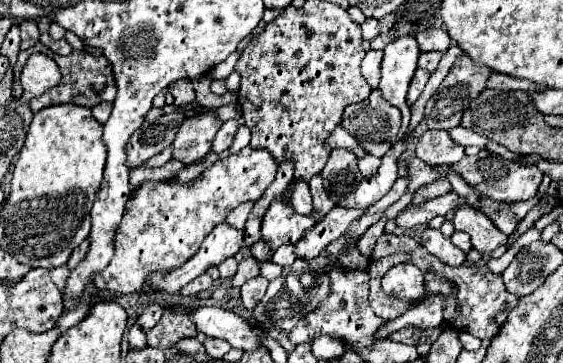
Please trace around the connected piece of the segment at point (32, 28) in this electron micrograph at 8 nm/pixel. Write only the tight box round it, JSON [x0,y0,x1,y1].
[18,21,40,49]

